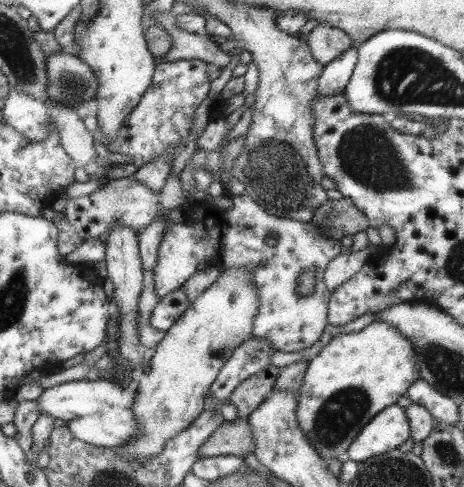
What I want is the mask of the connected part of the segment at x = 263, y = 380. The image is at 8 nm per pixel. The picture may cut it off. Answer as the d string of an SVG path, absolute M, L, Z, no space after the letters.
M267 366L259 373L243 380L232 391L230 404L237 409L237 418L247 418L271 394L280 368Z

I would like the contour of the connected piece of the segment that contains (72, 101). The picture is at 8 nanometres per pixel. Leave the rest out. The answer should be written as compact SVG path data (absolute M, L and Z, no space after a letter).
M57 51L45 58L45 74L48 80L47 98L75 109L80 100L94 98L97 77L77 55Z

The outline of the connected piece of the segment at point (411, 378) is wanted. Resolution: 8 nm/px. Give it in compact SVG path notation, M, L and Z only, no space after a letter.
M374 320L362 330L336 335L310 360L304 373L296 398L295 418L299 430L323 461L343 459L347 446L359 430L375 417L375 414L396 404L397 399L405 395L411 384L419 380L418 377L419 370L411 344L395 327L387 325L387 322Z

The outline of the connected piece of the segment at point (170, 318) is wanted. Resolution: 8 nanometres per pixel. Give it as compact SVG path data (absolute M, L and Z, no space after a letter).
M180 288L161 295L150 313L151 329L165 333L189 304L191 303Z

